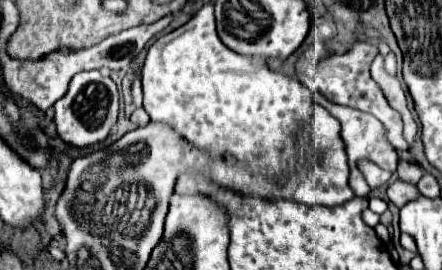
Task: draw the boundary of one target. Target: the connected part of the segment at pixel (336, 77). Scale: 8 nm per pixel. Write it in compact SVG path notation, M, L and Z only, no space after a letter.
M357 41L353 47L342 55L332 55L320 60L318 70L316 70L316 82L318 82L318 90L336 104L342 106L350 106L362 112L368 112L372 116L376 116L386 130L386 140L396 148L396 150L408 150L408 144L402 136L402 118L400 114L390 108L390 104L386 102L382 90L378 88L378 84L372 80L370 76L370 64L378 54L378 46L369 41Z

